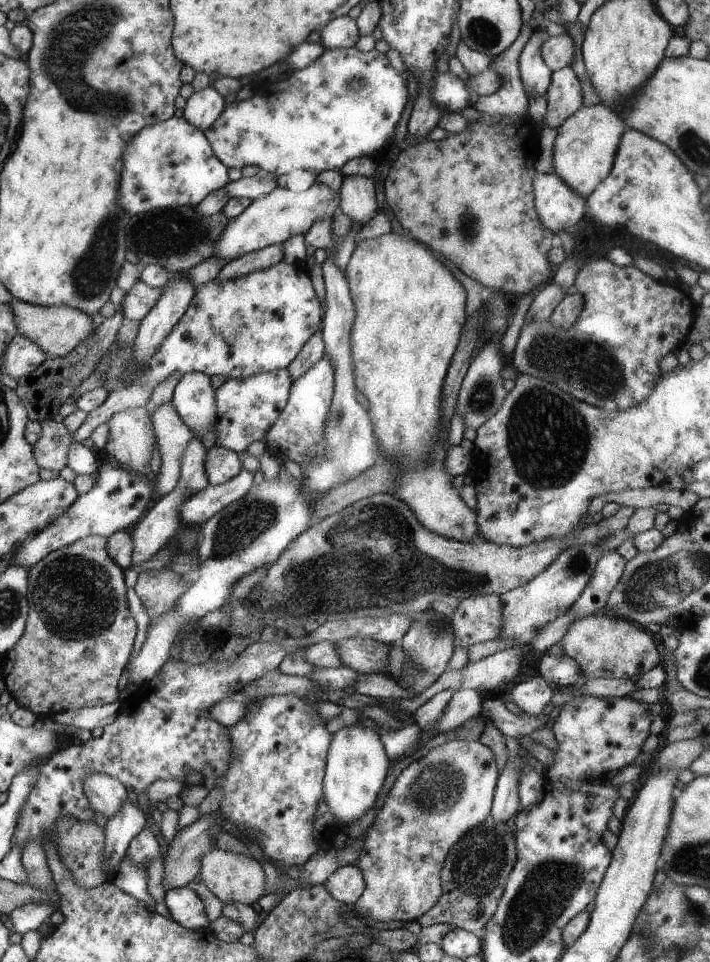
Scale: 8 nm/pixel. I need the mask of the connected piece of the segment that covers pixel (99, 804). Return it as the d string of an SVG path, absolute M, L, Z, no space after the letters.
M99 773L86 776L83 792L101 821L109 820L126 799L126 788L120 782Z

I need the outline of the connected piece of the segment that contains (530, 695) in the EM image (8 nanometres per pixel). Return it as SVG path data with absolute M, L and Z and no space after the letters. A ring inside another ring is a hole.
M539 675L513 685L506 699L516 704L525 715L533 717L549 708L554 692L549 688L549 683Z

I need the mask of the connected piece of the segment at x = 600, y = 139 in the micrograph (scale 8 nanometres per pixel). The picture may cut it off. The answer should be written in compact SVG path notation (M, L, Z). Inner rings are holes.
M597 103L579 107L558 126L557 131L553 144L553 173L576 195L586 199L609 174L620 136L625 132L623 125L615 111Z

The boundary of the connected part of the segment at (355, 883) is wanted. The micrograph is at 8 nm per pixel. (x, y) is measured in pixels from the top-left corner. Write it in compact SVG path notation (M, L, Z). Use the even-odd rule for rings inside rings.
M351 863L336 868L322 885L335 900L351 905L363 892L365 883L362 872Z

